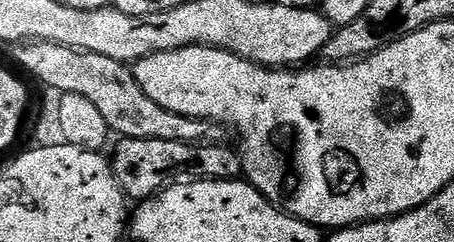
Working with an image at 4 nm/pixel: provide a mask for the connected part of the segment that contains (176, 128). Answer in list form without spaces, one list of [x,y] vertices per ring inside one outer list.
[[[30,41],[19,49],[22,49],[18,53],[19,63],[39,83],[56,87],[63,93],[84,95],[84,99],[90,100],[98,108],[100,115],[108,119],[111,134],[119,138],[172,139],[176,143],[189,145],[222,143],[227,140],[227,126],[220,125],[217,121],[168,111],[168,107],[160,107],[156,99],[148,99],[148,95],[134,77],[133,68],[127,62],[108,59],[108,55],[66,47],[55,41]]]

